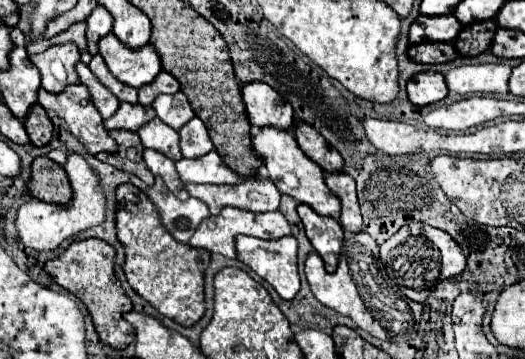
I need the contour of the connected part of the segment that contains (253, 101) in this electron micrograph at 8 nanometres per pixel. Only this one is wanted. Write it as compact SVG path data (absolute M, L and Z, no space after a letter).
M250 82L242 86L242 98L246 104L248 120L258 128L294 128L294 110L276 90L264 82Z

